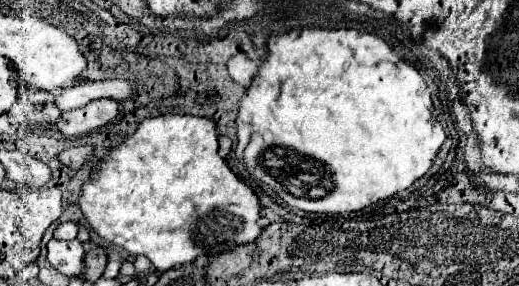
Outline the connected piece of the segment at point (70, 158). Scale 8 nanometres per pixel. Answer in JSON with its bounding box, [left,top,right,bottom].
[59,147,91,165]

